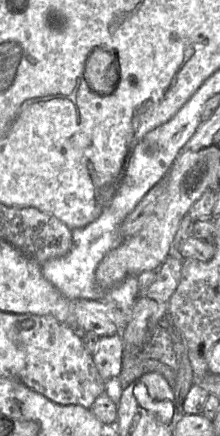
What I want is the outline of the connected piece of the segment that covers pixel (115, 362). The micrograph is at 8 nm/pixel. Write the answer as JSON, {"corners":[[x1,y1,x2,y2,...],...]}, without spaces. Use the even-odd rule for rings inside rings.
{"corners":[[118,334,100,338,97,349,93,353,93,361,105,382,119,375,122,358,123,341]]}

